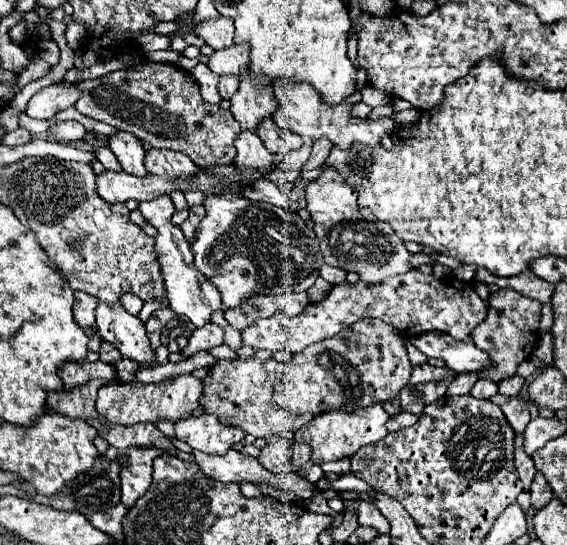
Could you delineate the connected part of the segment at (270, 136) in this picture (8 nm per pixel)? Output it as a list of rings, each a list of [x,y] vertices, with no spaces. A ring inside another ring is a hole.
[[[273,118],[261,122],[261,128],[257,128],[257,136],[263,140],[265,148],[275,156],[285,156],[303,146],[301,136],[277,128],[277,122]]]

